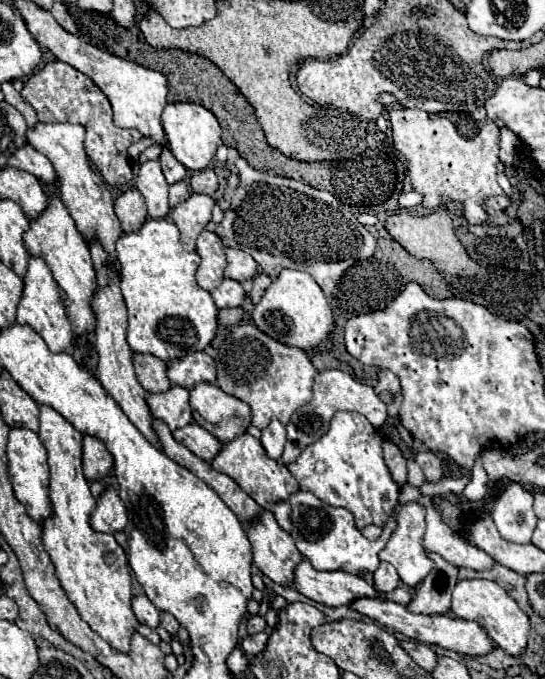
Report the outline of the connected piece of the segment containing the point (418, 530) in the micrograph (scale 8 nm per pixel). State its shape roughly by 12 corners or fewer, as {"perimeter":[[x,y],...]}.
{"perimeter":[[397,504],[379,560],[393,564],[407,586],[433,562],[423,548],[425,508]]}

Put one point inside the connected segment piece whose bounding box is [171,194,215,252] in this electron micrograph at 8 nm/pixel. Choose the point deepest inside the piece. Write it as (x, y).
(191, 217)

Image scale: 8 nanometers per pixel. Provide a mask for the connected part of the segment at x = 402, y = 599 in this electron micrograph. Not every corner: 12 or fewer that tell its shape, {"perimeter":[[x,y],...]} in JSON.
{"perimeter":[[396,588],[391,593],[379,592],[385,600],[401,604],[411,601],[404,588]]}

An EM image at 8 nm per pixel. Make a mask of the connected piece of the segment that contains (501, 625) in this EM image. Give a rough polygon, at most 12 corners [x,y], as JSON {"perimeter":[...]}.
{"perimeter":[[459,580],[451,612],[479,622],[511,656],[529,618],[493,580]]}

